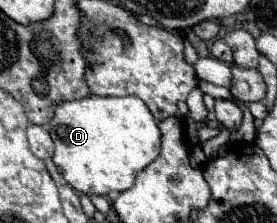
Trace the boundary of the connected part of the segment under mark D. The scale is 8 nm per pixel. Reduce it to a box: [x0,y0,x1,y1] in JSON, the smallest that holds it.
[50,96,160,196]

